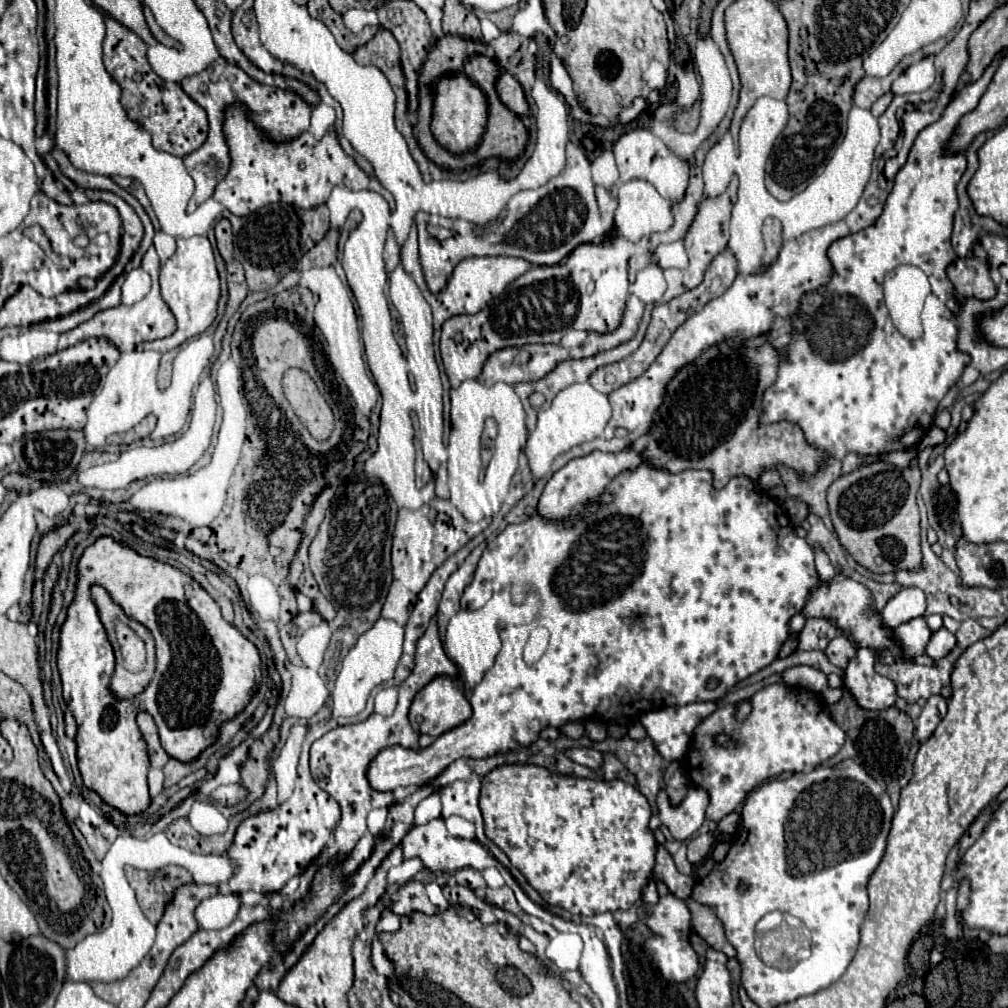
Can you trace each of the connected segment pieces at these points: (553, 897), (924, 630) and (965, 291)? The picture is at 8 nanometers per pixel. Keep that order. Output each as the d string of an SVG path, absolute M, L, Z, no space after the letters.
M502 764L488 772L482 778L482 792L480 792L480 810L484 816L484 832L486 836L510 858L512 866L516 866L528 884L540 892L540 896L552 904L568 910L570 914L582 914L582 916L594 916L598 912L616 912L616 910L628 910L632 908L640 898L642 890L652 878L654 862L656 862L656 838L654 832L648 826L648 820L652 816L650 804L642 792L624 780L590 780L590 778L576 778L576 776L562 776L554 774L542 766L536 764Z
M918 616L906 624L900 624L896 630L896 636L904 644L904 650L924 650L926 640L930 638L932 630L928 628L924 616Z
M976 256L958 258L948 266L948 278L958 290L960 296L968 298L994 298L996 284L990 278L990 268L986 262L978 260Z

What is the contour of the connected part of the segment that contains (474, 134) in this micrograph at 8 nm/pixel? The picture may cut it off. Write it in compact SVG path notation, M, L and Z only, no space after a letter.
M462 70L438 78L430 124L434 140L452 154L464 154L468 148L474 148L474 144L478 144L478 136L482 136L482 128L486 126L486 108L484 92Z

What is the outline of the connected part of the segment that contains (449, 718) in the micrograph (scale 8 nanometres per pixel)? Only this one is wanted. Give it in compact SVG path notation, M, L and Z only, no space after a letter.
M436 676L434 680L430 680L414 698L412 706L410 706L410 722L412 728L420 734L432 734L432 736L440 736L446 730L462 724L462 720L470 718L470 702L464 696L462 686L458 686L456 678L450 676Z

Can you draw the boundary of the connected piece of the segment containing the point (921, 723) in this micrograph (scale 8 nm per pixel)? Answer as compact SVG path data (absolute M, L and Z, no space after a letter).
M942 694L930 696L926 706L922 708L922 714L918 716L918 724L916 724L916 738L920 742L928 740L930 734L936 730L936 726L942 722L942 718L946 716L946 698Z

